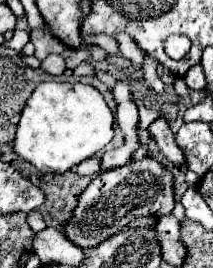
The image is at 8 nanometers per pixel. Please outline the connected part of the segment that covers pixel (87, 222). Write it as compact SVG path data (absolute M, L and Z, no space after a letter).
M144 157L140 161L130 161L122 167L98 173L90 181L90 185L82 191L70 221L64 223L64 235L80 249L96 247L98 243L122 231L132 219L142 215L162 217L172 213L172 209L174 209L174 189L170 171L154 157Z

